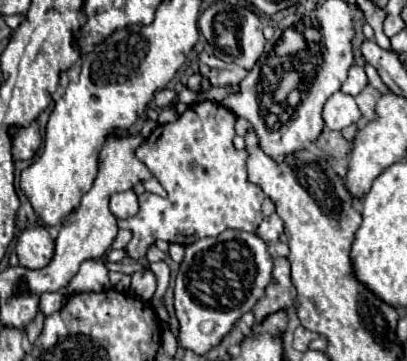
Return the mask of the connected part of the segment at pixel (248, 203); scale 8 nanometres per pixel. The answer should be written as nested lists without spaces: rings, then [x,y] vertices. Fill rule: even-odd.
[[[211,100],[193,102],[175,122],[159,124],[149,134],[149,138],[137,148],[137,158],[161,182],[167,196],[141,194],[139,212],[127,220],[119,220],[119,228],[129,228],[133,232],[131,242],[125,247],[129,257],[133,259],[145,257],[147,250],[157,240],[177,242],[185,246],[205,236],[217,236],[227,228],[239,228],[249,232],[261,224],[263,220],[261,204],[265,200],[265,194],[257,184],[251,184],[247,180],[247,150],[237,150],[233,146],[233,138],[235,138],[235,114],[223,104]]]

